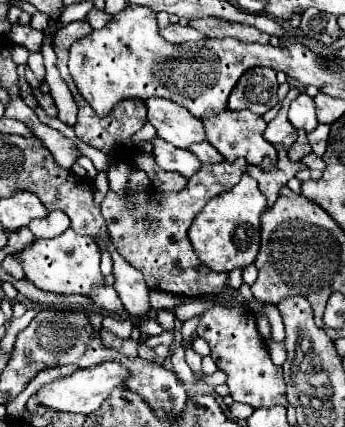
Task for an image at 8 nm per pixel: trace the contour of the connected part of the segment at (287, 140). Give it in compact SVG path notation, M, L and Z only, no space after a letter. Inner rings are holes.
M291 89L287 95L285 95L285 99L281 101L281 109L279 109L279 113L267 123L267 129L263 131L263 135L265 135L265 139L269 141L269 143L273 143L273 145L283 145L283 147L291 147L293 143L295 143L295 139L297 139L297 129L289 123L289 119L287 119L287 109L289 109L289 103L299 95L301 91L299 89Z

